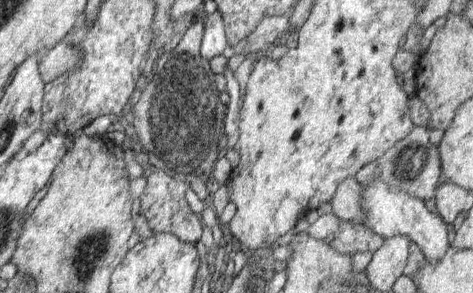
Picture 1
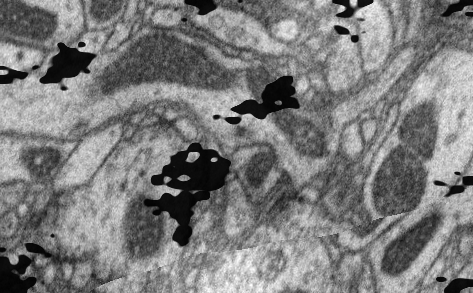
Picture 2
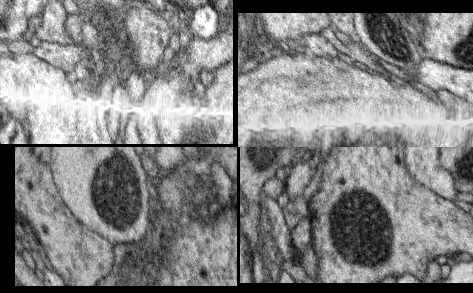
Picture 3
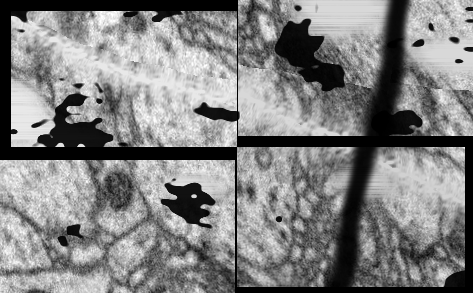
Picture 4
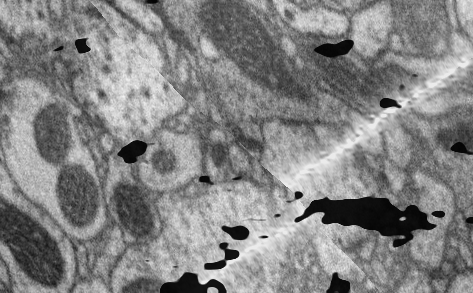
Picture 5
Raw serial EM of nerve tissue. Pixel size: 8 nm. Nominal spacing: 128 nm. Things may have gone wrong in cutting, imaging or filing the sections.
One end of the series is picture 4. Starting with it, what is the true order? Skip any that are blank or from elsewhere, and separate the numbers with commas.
4, 1, 3, 2, 5

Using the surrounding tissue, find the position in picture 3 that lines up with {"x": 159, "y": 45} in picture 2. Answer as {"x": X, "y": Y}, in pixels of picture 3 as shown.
{"x": 317, "y": 64}

